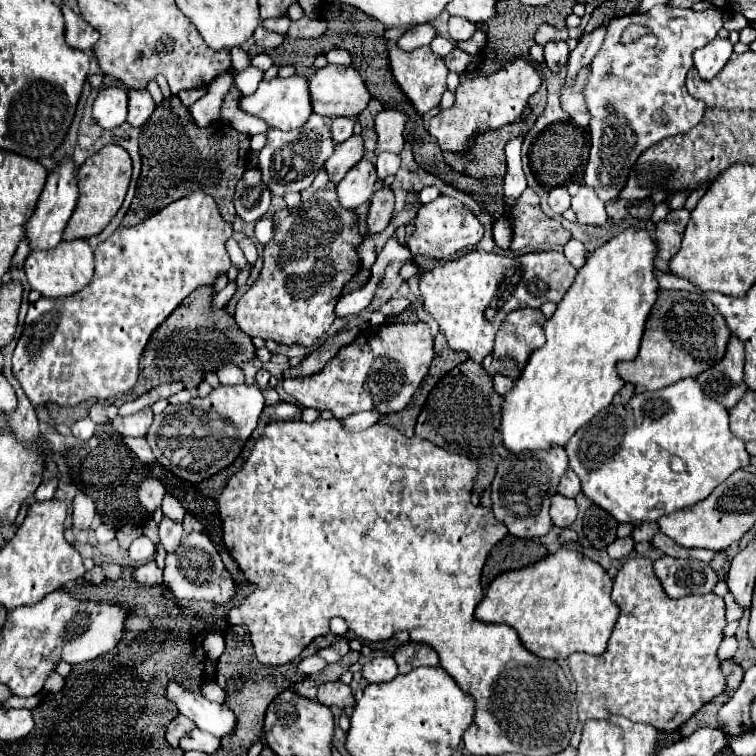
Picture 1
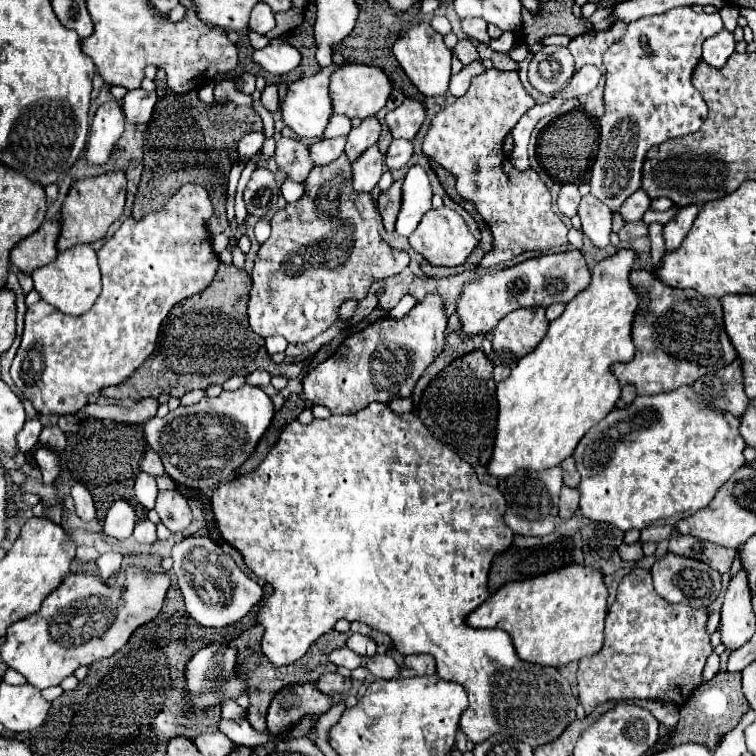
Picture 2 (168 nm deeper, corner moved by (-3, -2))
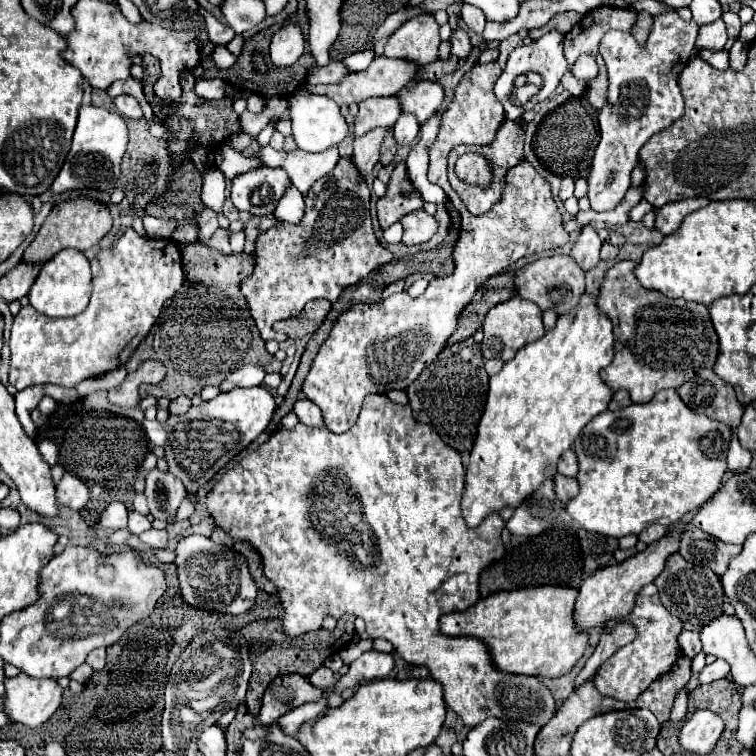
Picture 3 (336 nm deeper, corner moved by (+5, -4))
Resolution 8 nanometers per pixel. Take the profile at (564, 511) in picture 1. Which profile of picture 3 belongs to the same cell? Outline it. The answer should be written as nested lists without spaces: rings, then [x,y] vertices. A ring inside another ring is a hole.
[[[558,473],[558,475],[554,475],[554,483],[556,483],[556,495],[560,497],[562,503],[568,503],[578,493],[578,479],[576,477],[562,477]]]

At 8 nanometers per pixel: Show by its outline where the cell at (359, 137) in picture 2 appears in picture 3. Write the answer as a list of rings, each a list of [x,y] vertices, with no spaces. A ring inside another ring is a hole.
[[[370,97],[360,103],[360,111],[354,123],[354,135],[362,137],[376,127],[392,127],[400,117],[402,107],[398,97]]]

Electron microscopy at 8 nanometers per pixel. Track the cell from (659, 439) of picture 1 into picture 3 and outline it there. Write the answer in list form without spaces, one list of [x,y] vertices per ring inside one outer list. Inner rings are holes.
[[[662,389],[652,401],[642,405],[604,411],[596,415],[574,441],[574,451],[580,463],[580,493],[566,503],[566,511],[586,531],[616,539],[638,535],[652,523],[674,525],[688,513],[696,513],[720,489],[726,473],[730,437],[732,429],[728,429],[728,425],[690,411],[678,397],[676,389]]]

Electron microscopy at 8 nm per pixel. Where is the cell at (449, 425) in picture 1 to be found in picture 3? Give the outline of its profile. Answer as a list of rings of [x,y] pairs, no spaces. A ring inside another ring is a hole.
[[[468,337],[442,349],[434,363],[430,363],[420,377],[406,389],[414,417],[430,425],[456,451],[470,451],[476,439],[476,427],[486,405],[488,375],[484,371],[484,357],[480,345]]]

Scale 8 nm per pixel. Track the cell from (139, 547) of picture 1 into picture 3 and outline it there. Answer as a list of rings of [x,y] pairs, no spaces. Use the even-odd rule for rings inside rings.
[[[130,509],[128,511],[128,529],[134,533],[134,535],[140,535],[142,531],[148,531],[152,527],[152,523],[148,521],[146,515],[140,515],[138,511]]]

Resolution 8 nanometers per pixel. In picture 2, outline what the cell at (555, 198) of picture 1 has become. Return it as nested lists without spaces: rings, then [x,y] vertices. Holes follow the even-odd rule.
[[[568,183],[560,189],[560,195],[558,195],[558,209],[560,213],[564,213],[566,217],[574,217],[576,215],[576,209],[578,209],[578,203],[580,203],[580,193],[578,193],[578,187],[574,183]]]

